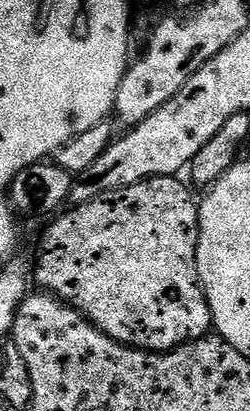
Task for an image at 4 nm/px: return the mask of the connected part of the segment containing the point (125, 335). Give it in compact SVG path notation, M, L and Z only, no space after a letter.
M179 176L151 177L125 189L104 193L90 203L69 208L55 219L49 220L48 230L45 231L44 238L40 241L40 254L36 257L36 281L40 284L37 286L43 292L71 305L82 316L88 318L97 329L101 329L107 337L123 345L129 345L131 349L143 349L146 353L167 353L179 349L182 345L187 345L190 341L198 341L202 337L209 336L213 328L212 312L208 306L204 289L200 285L200 276L196 266L198 235L200 234L200 206L197 198L192 198L191 191L193 190L187 184L184 186L180 180Z

